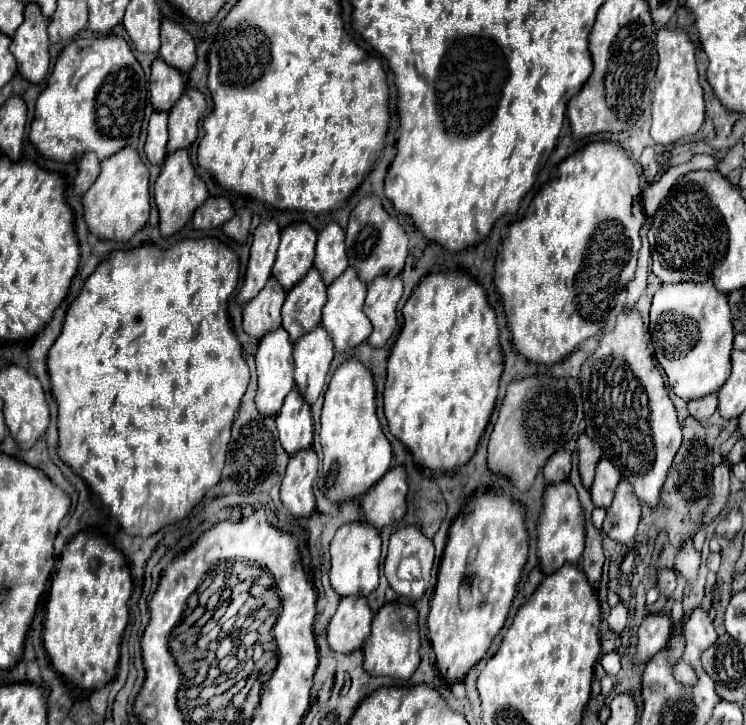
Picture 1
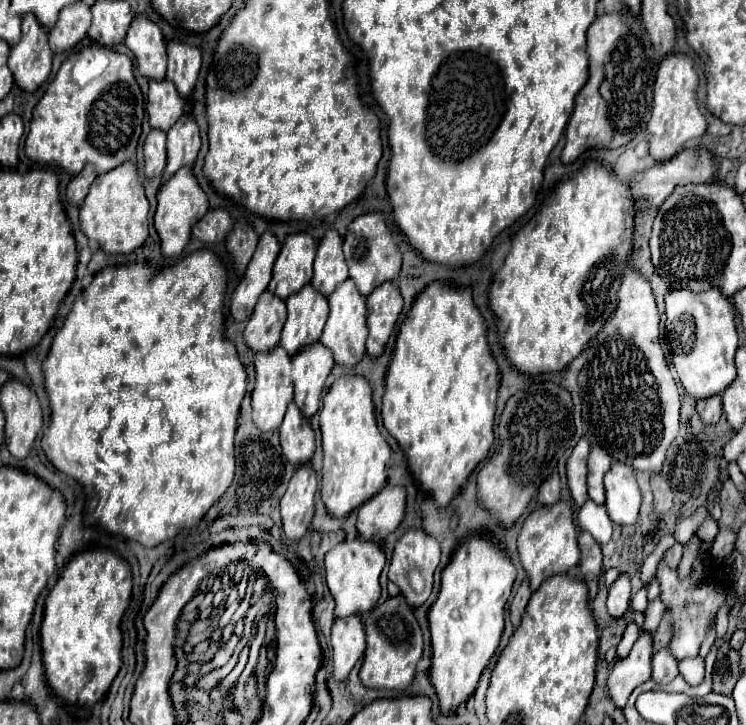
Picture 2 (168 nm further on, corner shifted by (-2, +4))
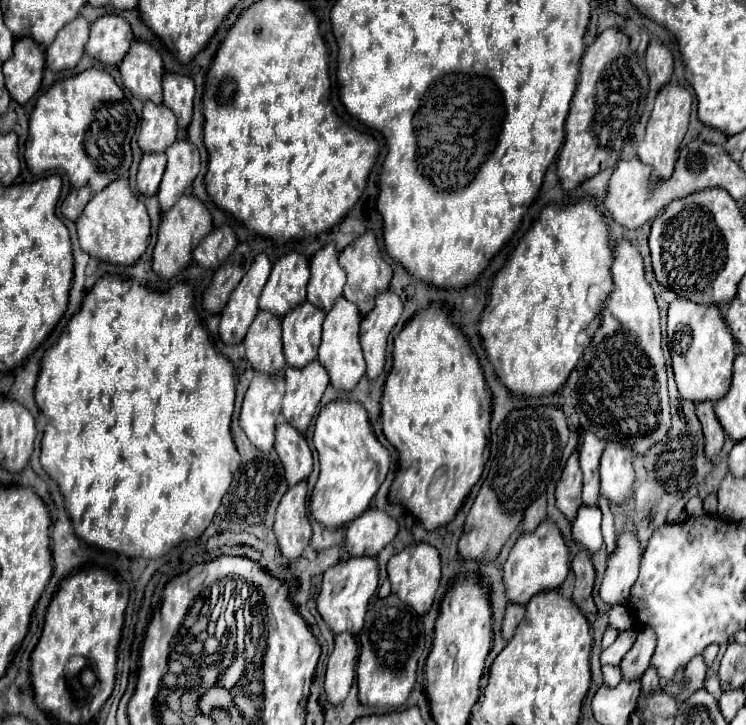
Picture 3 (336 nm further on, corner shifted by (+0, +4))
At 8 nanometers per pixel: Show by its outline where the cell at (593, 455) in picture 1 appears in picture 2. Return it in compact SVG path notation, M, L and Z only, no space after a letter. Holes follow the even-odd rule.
M582 437L568 463L566 463L566 475L568 475L568 487L572 493L572 499L576 501L578 507L584 505L584 501L588 499L586 493L586 477L588 477L588 455L590 455L590 441L586 437Z

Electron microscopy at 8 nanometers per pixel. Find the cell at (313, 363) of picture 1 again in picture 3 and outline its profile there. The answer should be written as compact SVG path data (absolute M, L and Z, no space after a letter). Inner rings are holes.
M318 361L304 369L286 367L286 393L282 399L282 421L290 423L298 433L304 433L316 415L320 399L328 387L328 373Z

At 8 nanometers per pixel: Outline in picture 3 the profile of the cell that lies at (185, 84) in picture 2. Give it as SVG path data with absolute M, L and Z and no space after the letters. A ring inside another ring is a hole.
M164 75L164 105L178 119L178 133L192 121L192 99L194 99L194 81L182 75Z

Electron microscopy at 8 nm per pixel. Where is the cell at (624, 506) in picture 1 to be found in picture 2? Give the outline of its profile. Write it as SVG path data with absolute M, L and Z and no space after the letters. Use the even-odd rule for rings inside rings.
M614 461L606 473L606 511L612 523L634 525L640 509L640 489L632 467Z

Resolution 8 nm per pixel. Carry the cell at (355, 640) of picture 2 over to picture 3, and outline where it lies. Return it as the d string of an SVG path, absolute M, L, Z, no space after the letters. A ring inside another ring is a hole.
M338 635L336 647L328 659L324 691L332 705L340 705L350 693L354 681L354 669L358 659L358 647L352 635Z

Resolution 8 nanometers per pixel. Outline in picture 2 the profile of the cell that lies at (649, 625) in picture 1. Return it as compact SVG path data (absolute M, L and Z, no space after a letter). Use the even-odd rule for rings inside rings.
M642 629L634 647L630 649L628 657L616 661L606 689L608 689L608 695L612 697L612 701L620 709L624 709L634 687L638 687L650 679L652 653L654 653L654 635L650 631Z

